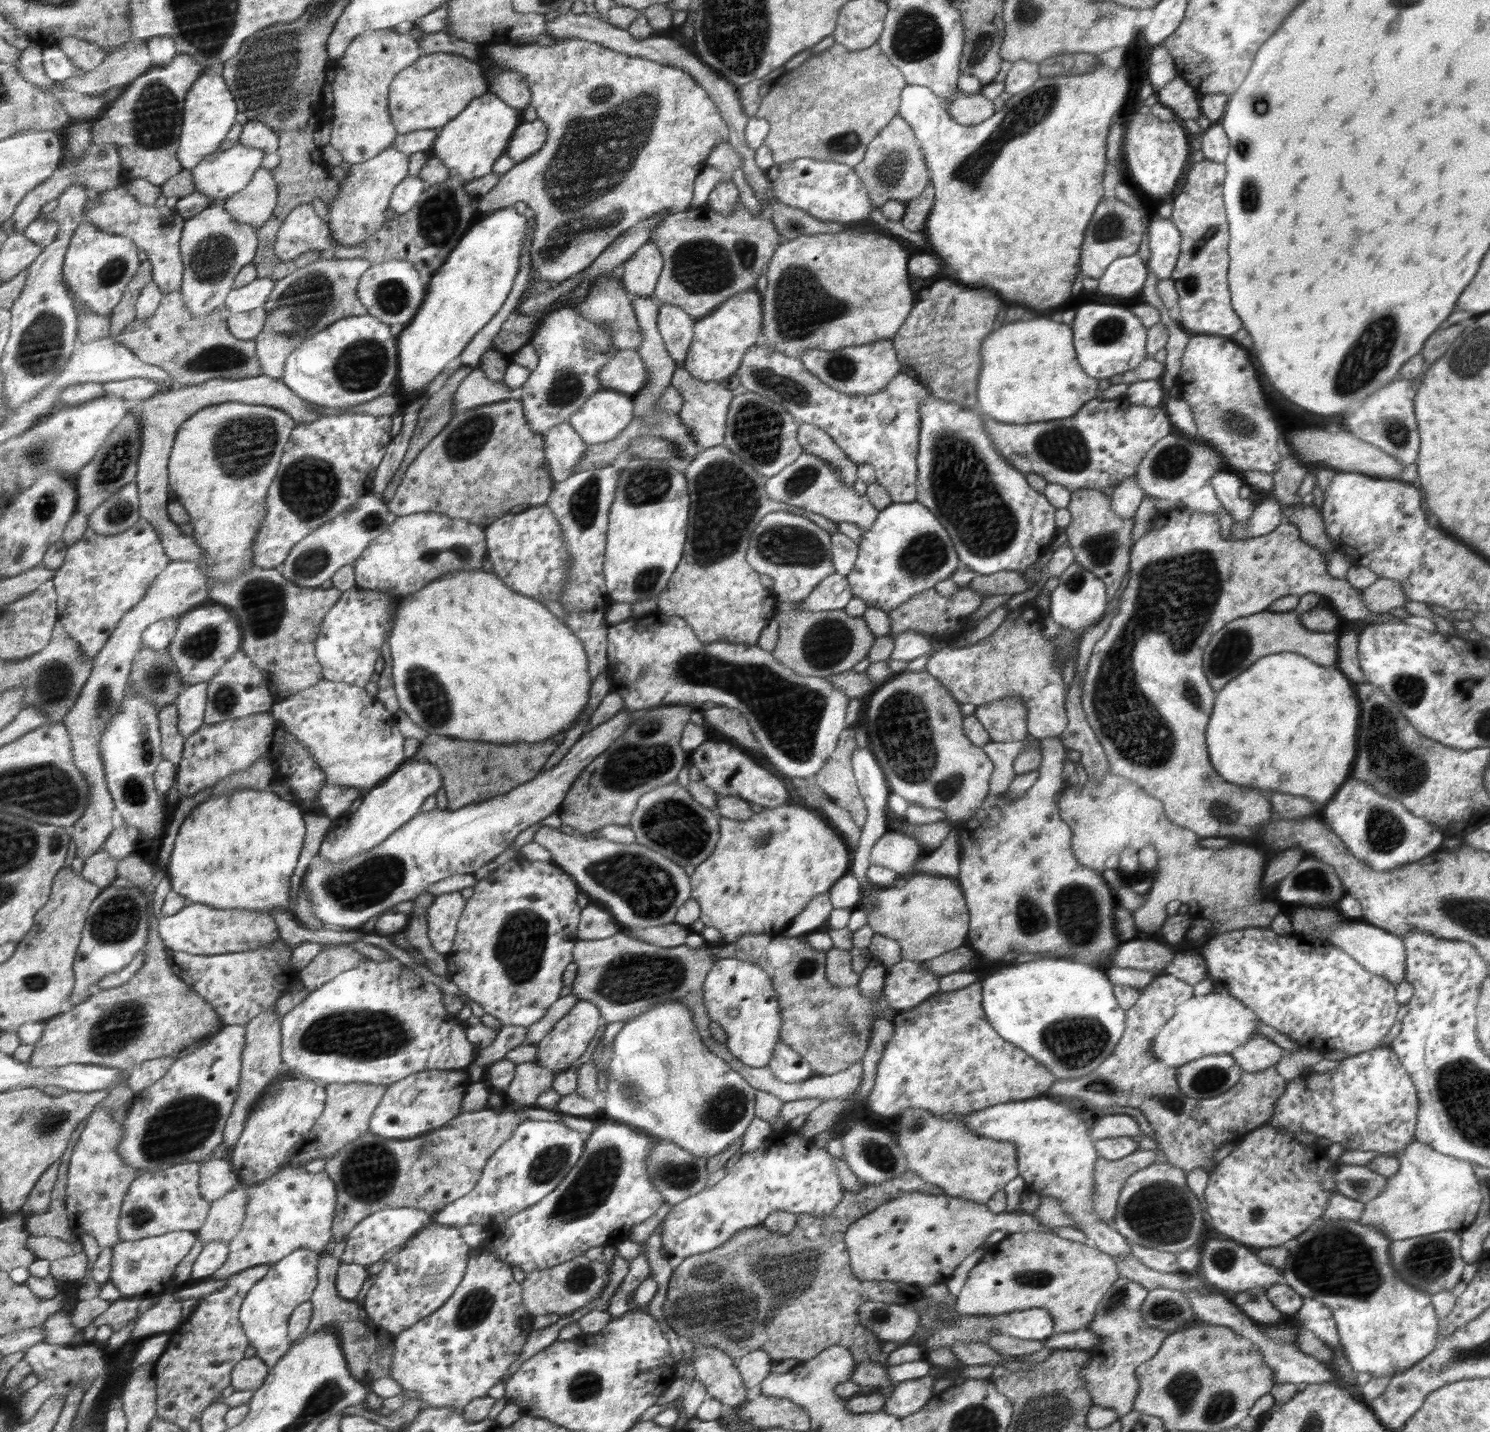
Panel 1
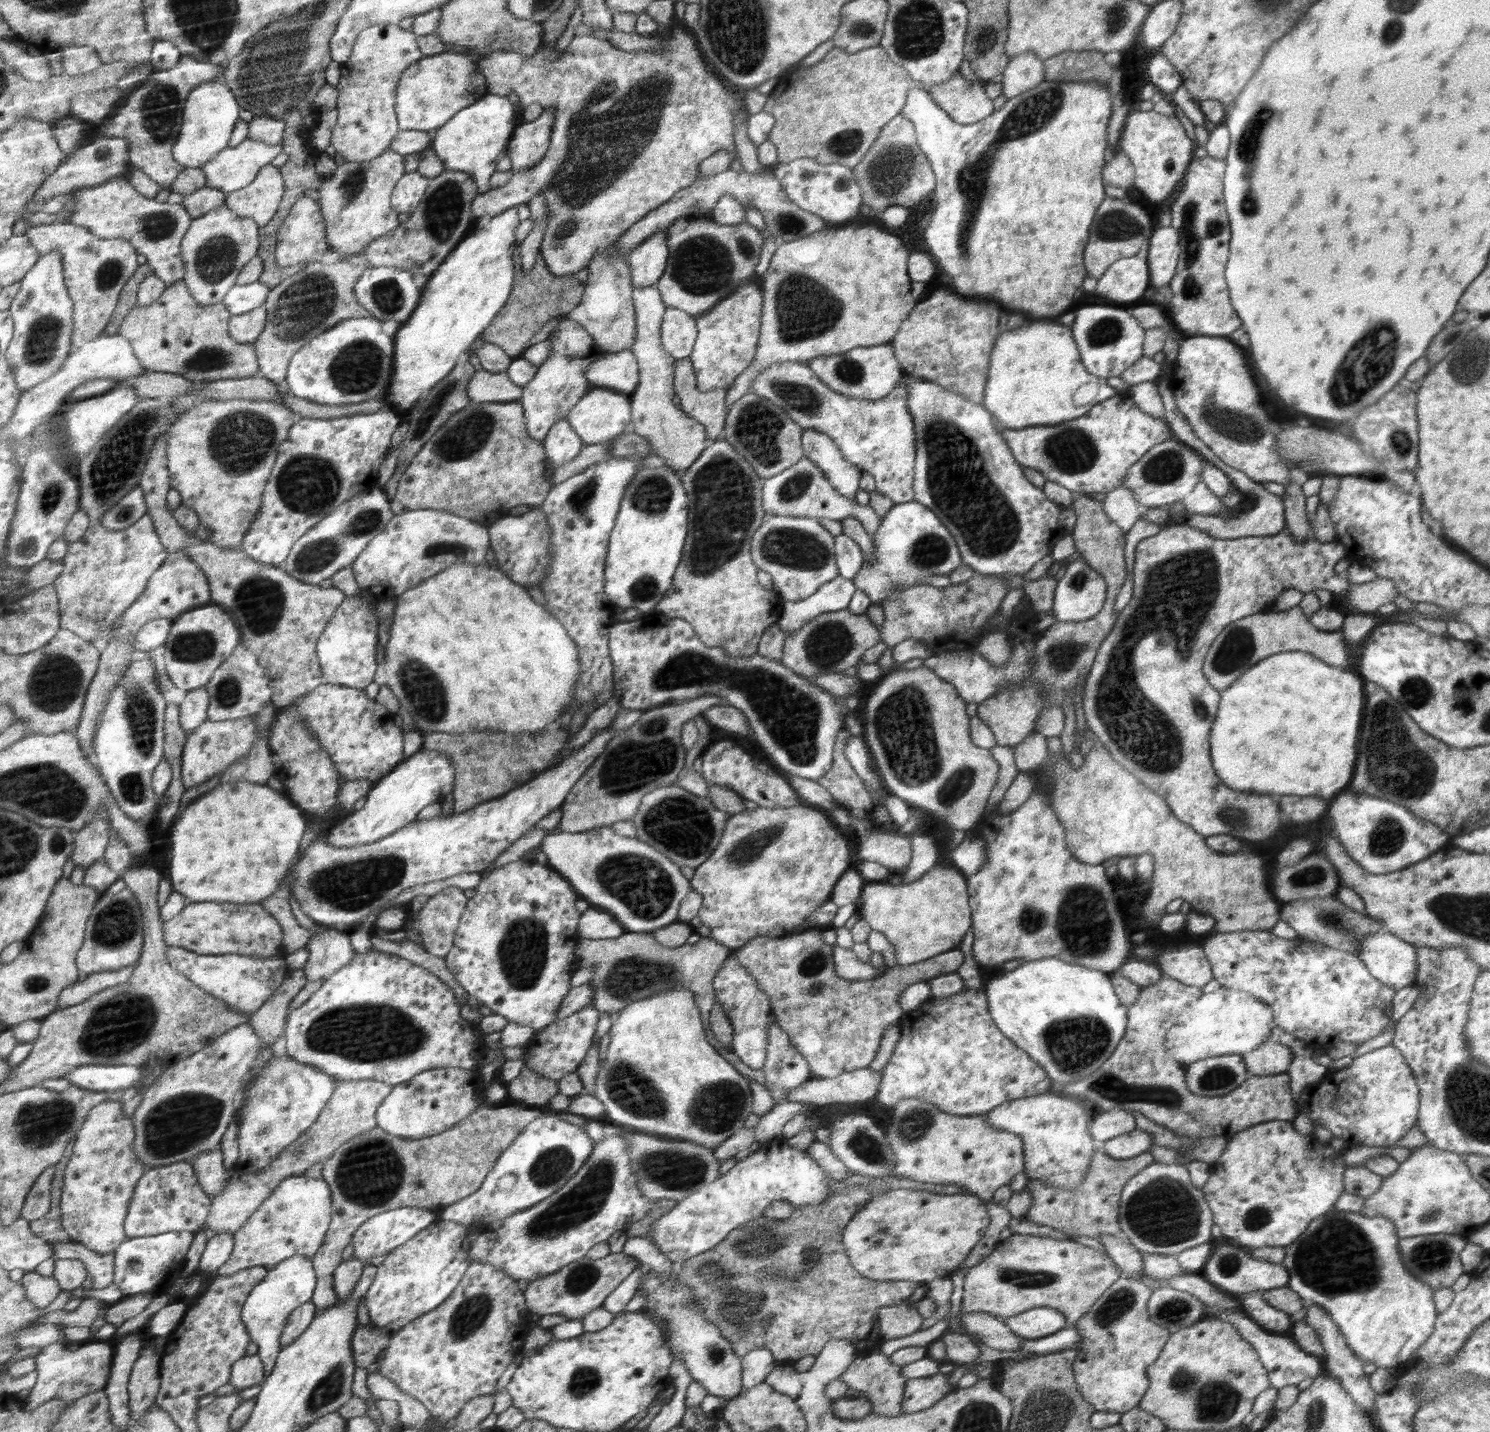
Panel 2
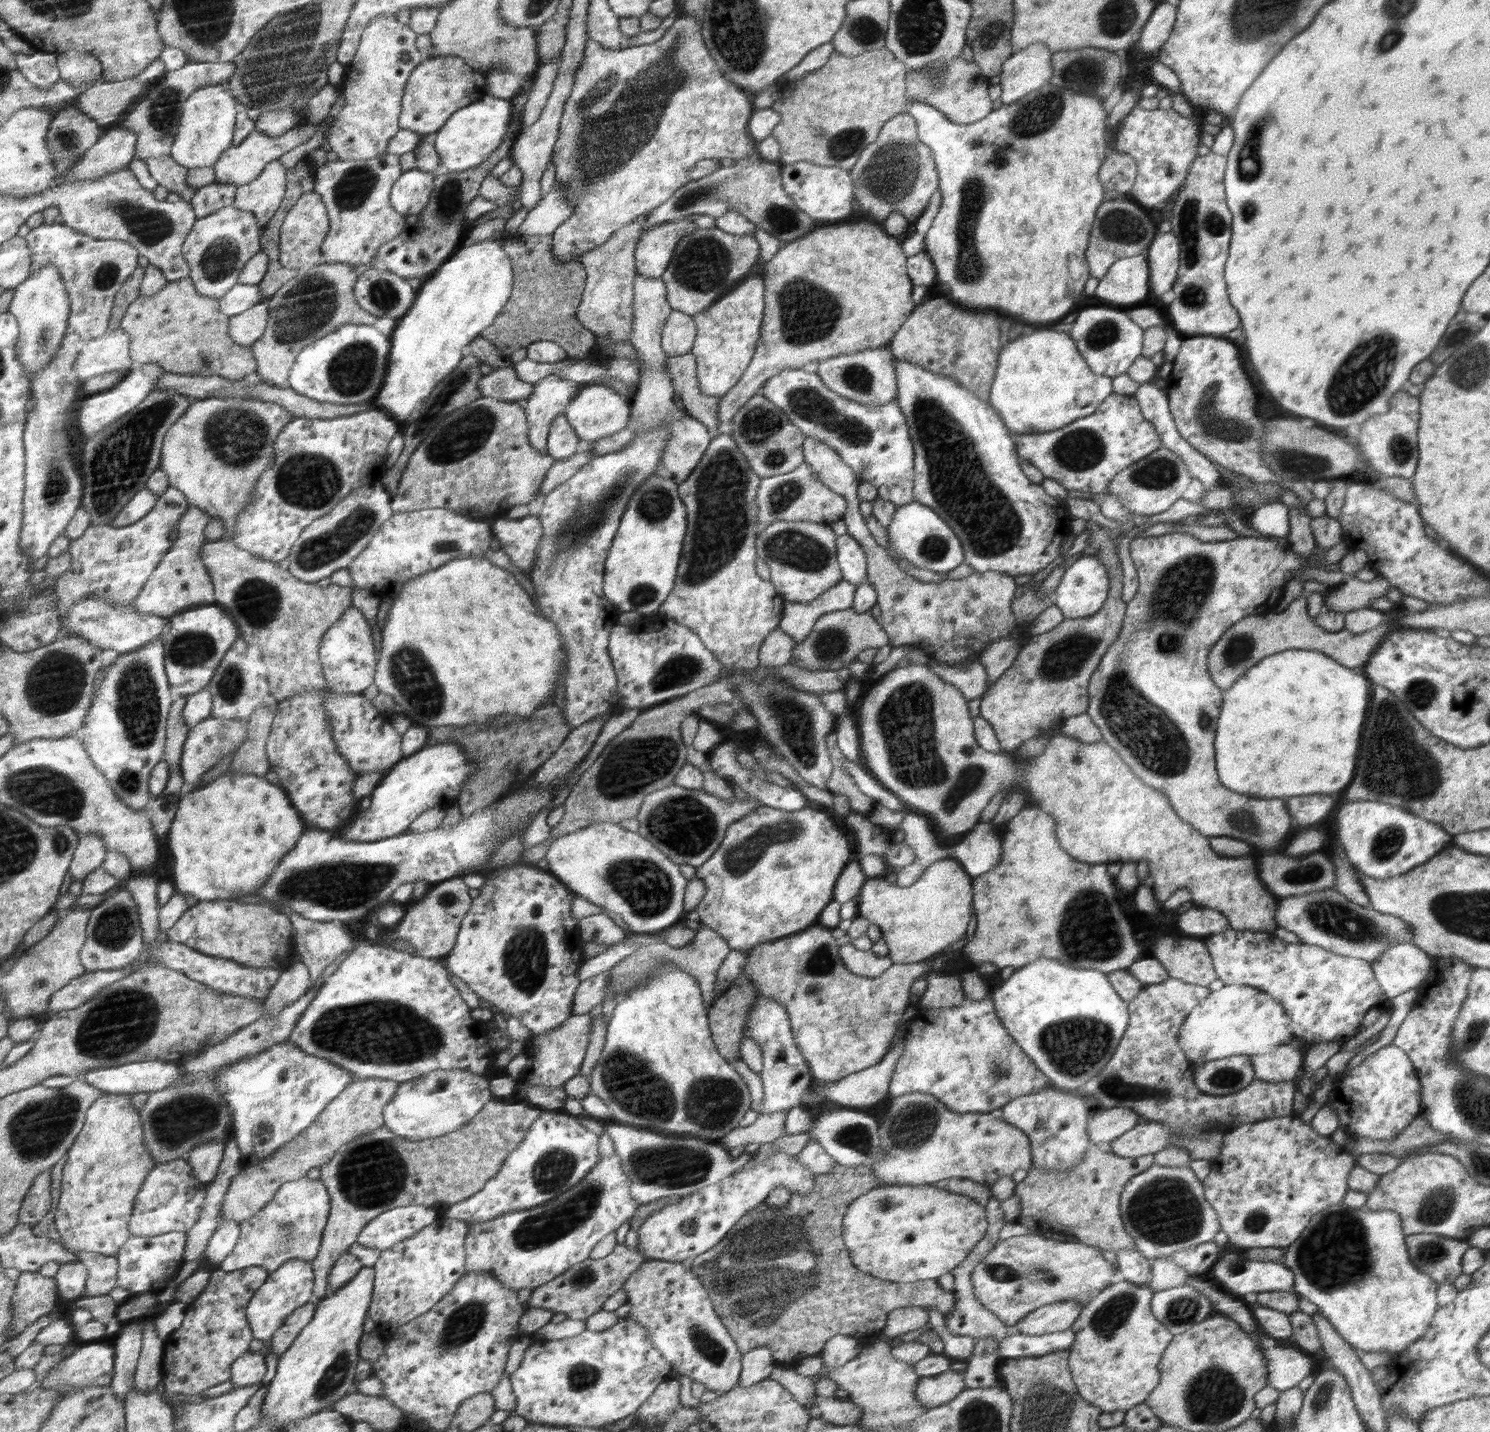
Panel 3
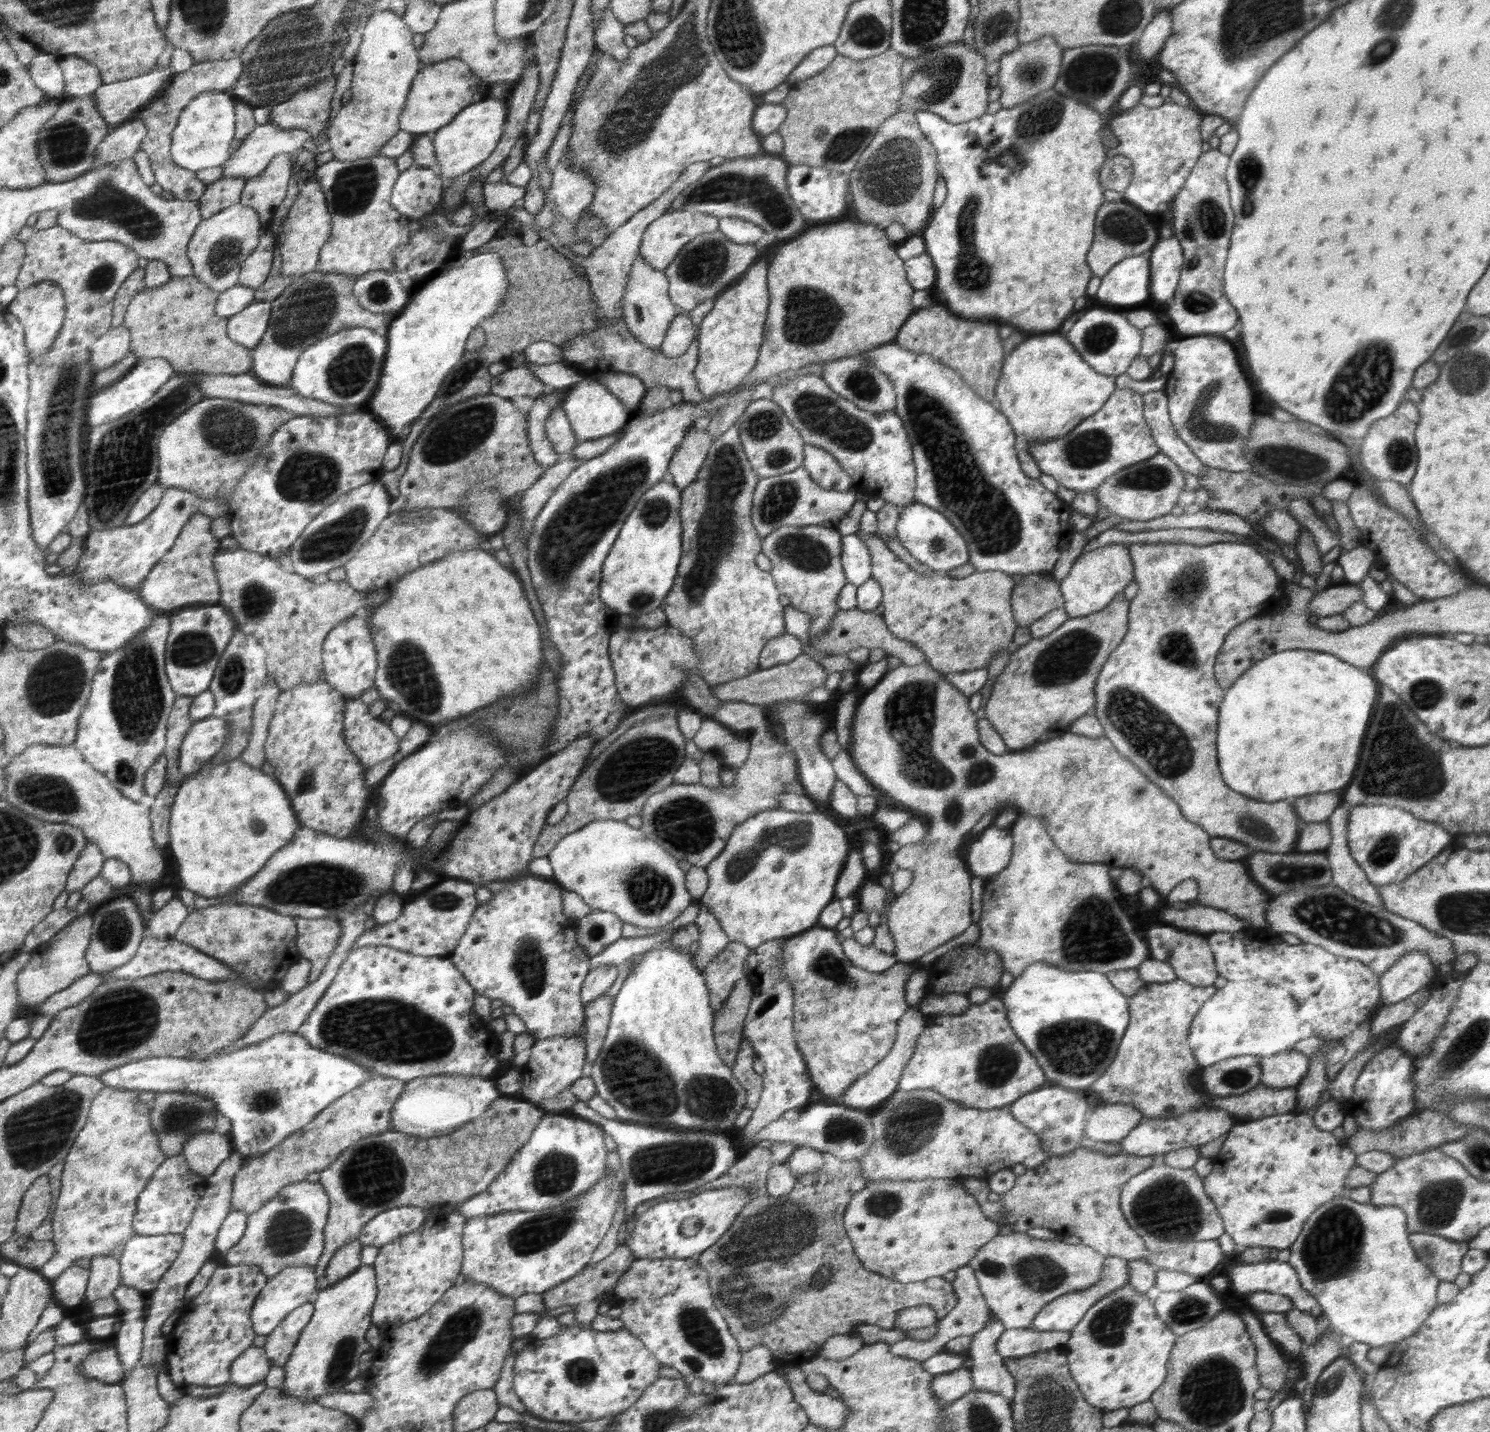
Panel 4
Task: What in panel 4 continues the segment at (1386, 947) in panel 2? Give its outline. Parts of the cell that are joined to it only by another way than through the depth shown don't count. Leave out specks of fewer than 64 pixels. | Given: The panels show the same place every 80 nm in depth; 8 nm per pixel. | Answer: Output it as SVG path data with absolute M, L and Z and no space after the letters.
M1410 951L1401 956L1380 978L1379 989L1384 1005L1406 1000L1417 990L1426 987L1432 980L1436 968L1428 955Z

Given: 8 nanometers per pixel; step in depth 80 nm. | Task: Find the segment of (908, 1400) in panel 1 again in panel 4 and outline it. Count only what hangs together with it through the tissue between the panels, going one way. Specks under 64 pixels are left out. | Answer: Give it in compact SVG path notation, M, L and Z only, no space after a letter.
M962 1367L937 1375L932 1382L932 1389L940 1397L941 1404L948 1406L973 1390L971 1372L968 1368Z

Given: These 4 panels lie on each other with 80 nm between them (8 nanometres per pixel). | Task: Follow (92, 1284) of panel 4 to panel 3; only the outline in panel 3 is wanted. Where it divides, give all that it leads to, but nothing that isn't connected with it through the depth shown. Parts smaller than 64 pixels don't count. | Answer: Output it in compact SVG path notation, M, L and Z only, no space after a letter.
M96 1252L71 1253L71 1258L80 1260L89 1270L89 1281L85 1285L86 1296L99 1299L117 1287L118 1263L116 1256L106 1256Z

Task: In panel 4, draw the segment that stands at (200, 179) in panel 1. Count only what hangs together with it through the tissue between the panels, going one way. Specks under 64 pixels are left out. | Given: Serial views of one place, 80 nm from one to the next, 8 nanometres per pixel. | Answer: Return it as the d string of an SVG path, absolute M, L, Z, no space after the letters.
M267 122L257 127L238 144L238 148L231 152L229 159L221 164L224 178L234 178L241 176L250 179L259 176L265 171L277 155L284 153L294 153L298 148L304 147L304 143L310 140L311 134L306 129L301 128L279 128L277 124Z

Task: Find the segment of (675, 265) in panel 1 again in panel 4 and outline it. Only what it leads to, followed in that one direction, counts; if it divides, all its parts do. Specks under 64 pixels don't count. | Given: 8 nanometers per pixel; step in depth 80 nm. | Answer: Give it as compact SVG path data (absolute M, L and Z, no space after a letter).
M720 231L700 235L692 239L665 269L669 276L669 296L677 308L689 314L707 298L718 298L728 286L742 274L748 271L758 258L756 244L736 244L728 240Z

